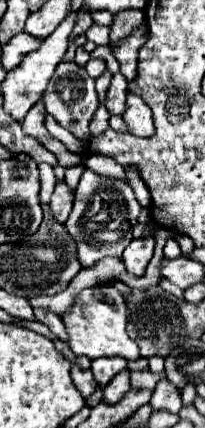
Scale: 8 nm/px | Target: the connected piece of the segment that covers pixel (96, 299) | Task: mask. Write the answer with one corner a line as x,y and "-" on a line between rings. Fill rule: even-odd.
112,285
90,287
78,293
72,307
62,313
62,323
68,333
70,349
76,355
86,355
90,359
120,355
124,359
138,359
138,345
126,333
126,307
122,295

